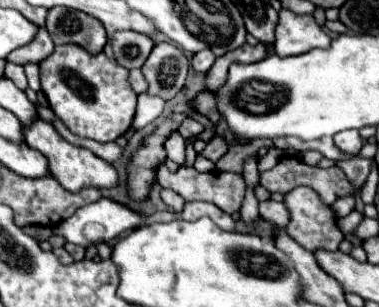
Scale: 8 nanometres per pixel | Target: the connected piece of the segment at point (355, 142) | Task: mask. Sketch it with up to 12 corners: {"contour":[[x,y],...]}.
{"contour":[[341,131],[333,141],[345,153],[359,153],[359,131]]}

